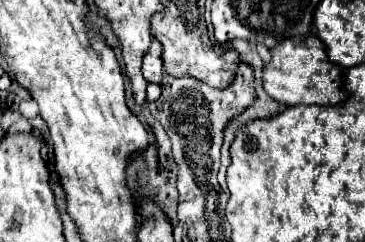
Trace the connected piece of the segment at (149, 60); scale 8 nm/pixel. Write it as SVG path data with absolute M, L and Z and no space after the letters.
M152 40L150 50L144 56L144 64L142 64L142 74L148 82L152 84L162 84L162 58L160 58L160 42Z

